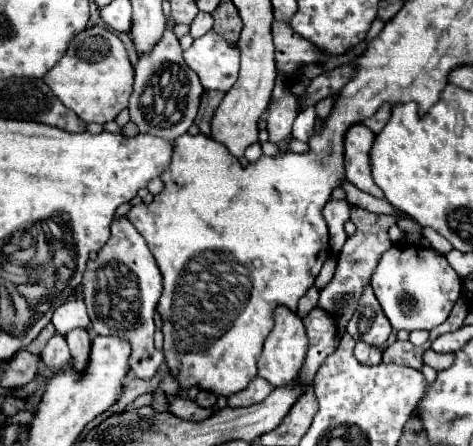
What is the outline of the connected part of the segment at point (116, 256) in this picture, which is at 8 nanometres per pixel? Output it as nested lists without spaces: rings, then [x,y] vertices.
[[[126,217],[112,223],[112,235],[98,251],[98,259],[88,261],[82,285],[94,331],[98,335],[118,335],[130,341],[132,373],[140,379],[150,379],[164,363],[162,351],[154,347],[154,311],[162,295],[162,275],[158,273],[158,265],[142,235]]]

